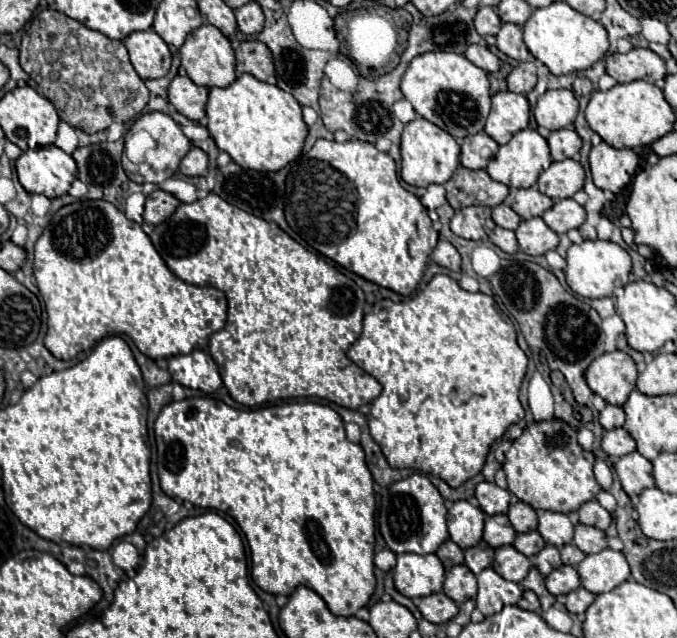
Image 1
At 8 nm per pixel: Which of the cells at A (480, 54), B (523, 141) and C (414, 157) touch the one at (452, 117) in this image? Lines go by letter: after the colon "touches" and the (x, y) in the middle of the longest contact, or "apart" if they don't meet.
A: touches (474, 63)
B: apart
C: touches (439, 127)

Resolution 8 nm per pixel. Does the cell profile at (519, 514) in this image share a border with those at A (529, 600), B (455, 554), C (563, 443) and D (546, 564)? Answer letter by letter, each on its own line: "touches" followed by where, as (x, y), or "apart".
A: apart
B: apart
C: touches (527, 503)
D: apart

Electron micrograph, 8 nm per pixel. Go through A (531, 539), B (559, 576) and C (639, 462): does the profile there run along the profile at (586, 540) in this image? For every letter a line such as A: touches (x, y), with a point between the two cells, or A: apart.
A: apart
B: apart
C: apart

